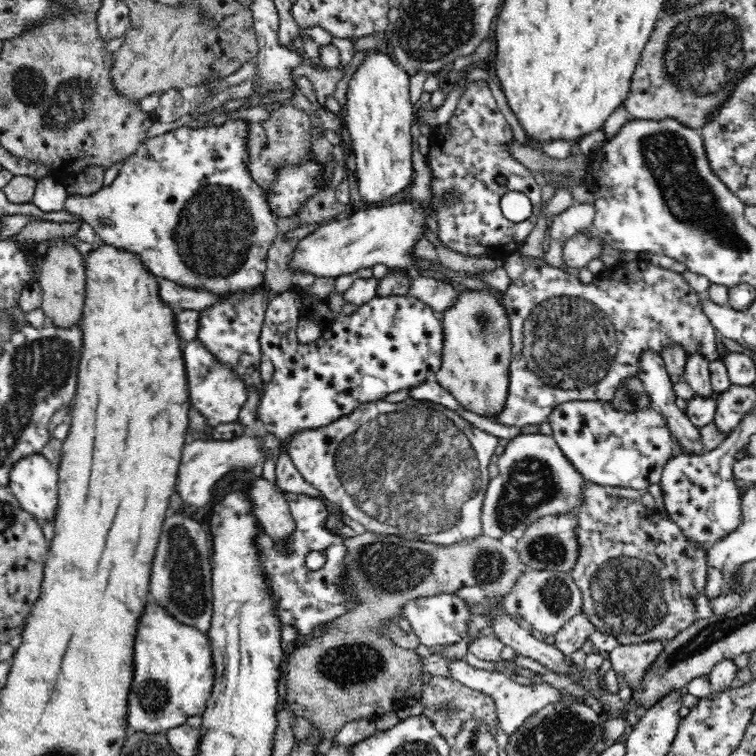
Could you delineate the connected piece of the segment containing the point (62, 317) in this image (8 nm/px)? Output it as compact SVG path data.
M56 240L53 247L47 248L40 264L39 285L42 288L42 310L49 322L58 328L72 328L81 322L85 300L86 267L76 247L64 240Z

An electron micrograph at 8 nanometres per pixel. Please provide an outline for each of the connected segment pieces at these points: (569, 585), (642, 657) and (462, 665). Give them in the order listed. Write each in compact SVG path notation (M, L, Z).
M534 570L523 574L512 590L504 596L502 603L505 614L519 615L544 636L556 636L572 616L583 612L582 605L581 590L574 583L572 576L569 572L556 570Z
M660 641L619 645L609 653L611 665L616 674L630 685L632 690L640 690L640 682L648 668L654 664L658 654L665 648Z
M448 658L448 666L452 678L461 682L464 686L479 690L494 699L499 726L508 734L508 738L530 715L538 712L547 704L559 701L562 696L558 689L545 681L542 681L541 684L522 685L512 680L509 673L500 671L489 672L484 669L478 669L466 663L464 658Z

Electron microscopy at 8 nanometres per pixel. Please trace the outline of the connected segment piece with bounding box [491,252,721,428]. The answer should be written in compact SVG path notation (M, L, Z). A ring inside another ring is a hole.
M514 252L512 256L504 258L504 260L502 260L502 268L508 273L508 277L510 277L510 286L503 291L504 298L502 298L501 304L503 304L506 313L508 313L508 319L510 319L512 360L509 368L509 389L506 402L504 403L503 409L495 417L491 418L491 420L498 422L498 424L517 426L518 428L530 426L530 424L539 425L547 420L547 416L556 406L560 406L560 404L564 404L564 402L570 402L572 400L610 400L610 398L614 396L614 392L616 392L616 386L620 386L620 384L622 384L626 378L630 378L630 376L637 376L638 370L640 370L640 367L638 367L640 358L644 350L651 350L652 352L661 354L666 346L675 344L683 348L686 354L694 354L694 352L701 354L708 362L721 360L720 355L718 355L718 350L716 349L716 343L720 337L714 329L714 326L710 323L708 316L702 311L700 303L702 296L694 291L678 272L656 266L644 258L636 258L636 260L627 263L609 261L605 269L593 276L592 282L584 283L580 280L578 275L573 275L558 267L548 265L544 259L522 256L519 252Z

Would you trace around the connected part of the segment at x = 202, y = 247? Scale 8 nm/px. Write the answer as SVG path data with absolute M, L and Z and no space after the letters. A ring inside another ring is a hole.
M243 119L228 120L222 125L214 121L205 127L182 126L164 134L147 138L137 148L135 154L122 162L122 169L110 185L103 187L92 196L69 195L64 210L80 216L90 226L93 226L95 234L100 236L102 243L140 255L144 267L148 267L158 279L172 280L186 288L202 289L215 294L236 293L262 286L267 269L267 252L277 236L276 224L274 223L276 218L272 216L271 210L268 208L263 190L255 183L255 180L250 178L251 174L248 172L248 160L250 159L248 159L248 151L246 151L245 134L249 133L247 132L249 124L248 120Z

